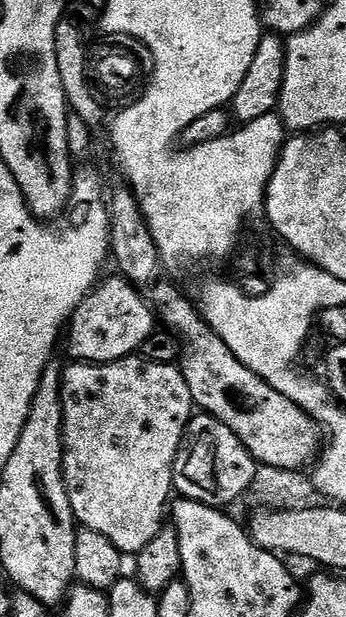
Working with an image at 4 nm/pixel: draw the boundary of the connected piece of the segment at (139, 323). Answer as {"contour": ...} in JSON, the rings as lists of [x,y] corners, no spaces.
{"contour":[[[105,277],[92,293],[84,297],[66,327],[68,354],[77,363],[118,362],[135,355],[140,345],[157,329],[158,319],[140,291],[127,278],[115,277]]]}

